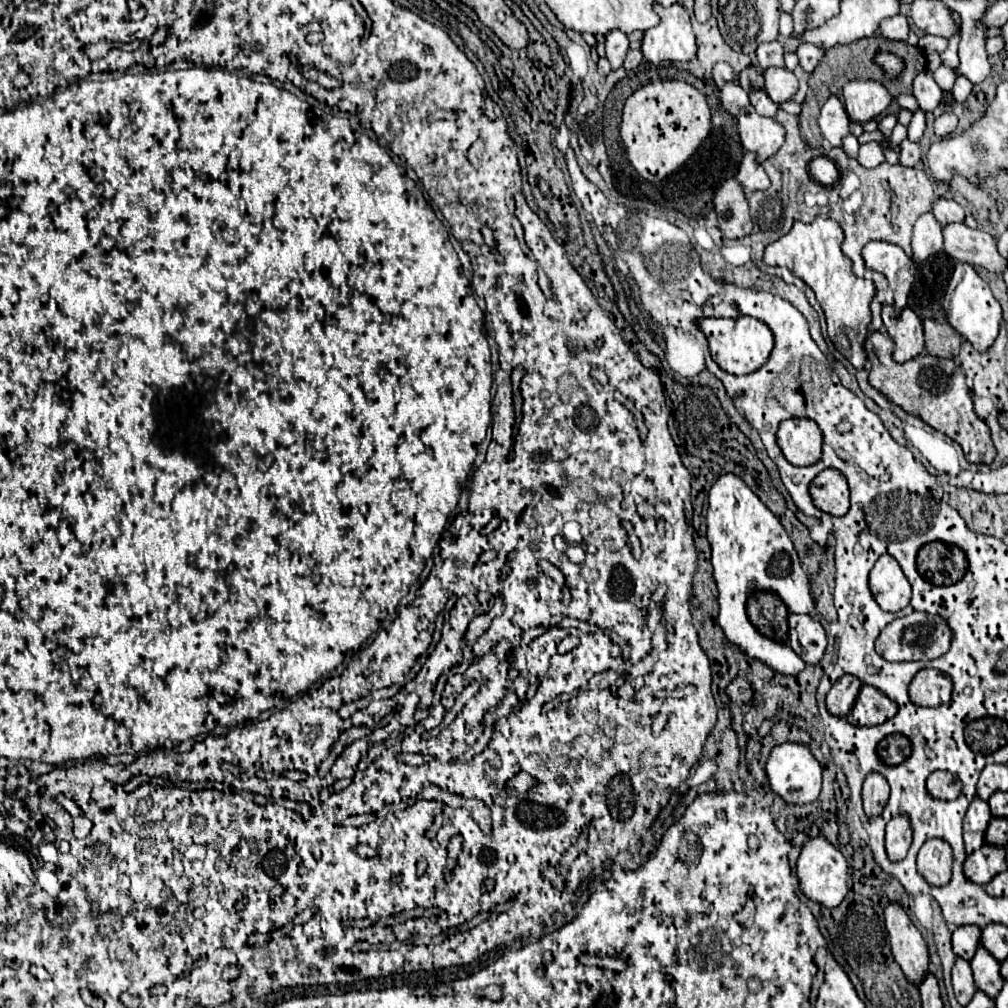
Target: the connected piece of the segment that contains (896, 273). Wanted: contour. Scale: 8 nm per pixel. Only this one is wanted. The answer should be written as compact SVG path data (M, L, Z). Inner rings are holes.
M870 241L864 247L862 257L870 269L886 275L890 287L894 289L894 307L898 311L904 309L916 273L914 261L902 251L902 247L886 241Z

